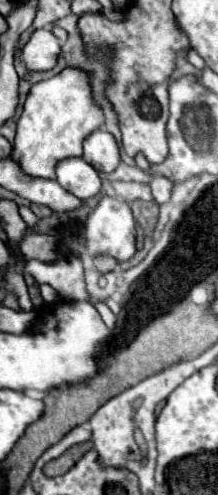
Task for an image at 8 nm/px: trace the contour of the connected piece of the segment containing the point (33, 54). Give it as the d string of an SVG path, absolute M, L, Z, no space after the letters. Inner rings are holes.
M42 28L42 30L36 30L28 44L22 48L22 62L26 64L28 70L52 70L58 62L58 54L60 54L60 44L58 44L58 38Z

